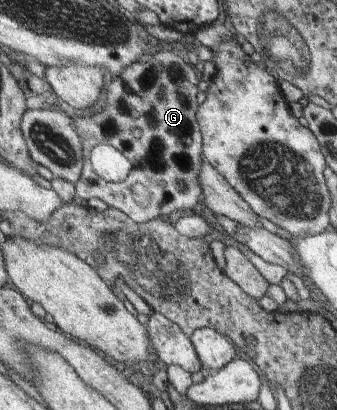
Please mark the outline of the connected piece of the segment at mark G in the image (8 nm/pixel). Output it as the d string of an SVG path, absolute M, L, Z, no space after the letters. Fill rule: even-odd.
M168 50L151 54L140 64L131 64L119 77L112 77L103 111L74 118L73 127L84 149L81 177L74 184L75 194L87 201L91 198L103 200L109 207L120 209L137 223L146 223L158 217L167 219L176 210L198 210L198 200L203 196L199 174L204 160L201 156L203 138L197 123L197 110L200 106L196 99L200 92L198 82L200 74L195 67ZM97 144L113 146L131 162L130 172L124 181L112 183L94 172L89 155Z

